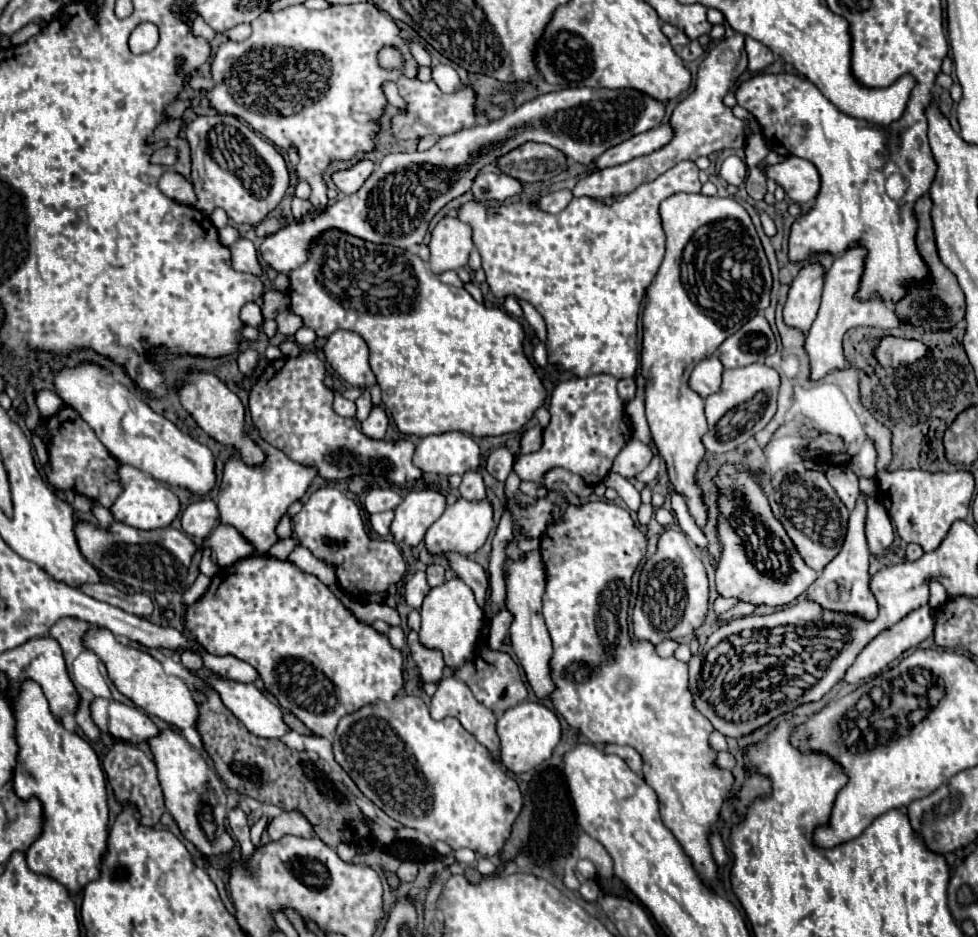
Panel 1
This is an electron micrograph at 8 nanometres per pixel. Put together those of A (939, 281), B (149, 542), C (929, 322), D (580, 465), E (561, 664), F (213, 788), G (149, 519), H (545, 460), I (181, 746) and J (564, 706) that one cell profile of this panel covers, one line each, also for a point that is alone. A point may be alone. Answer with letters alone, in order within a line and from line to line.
A C
B
D H
E J
F I
G

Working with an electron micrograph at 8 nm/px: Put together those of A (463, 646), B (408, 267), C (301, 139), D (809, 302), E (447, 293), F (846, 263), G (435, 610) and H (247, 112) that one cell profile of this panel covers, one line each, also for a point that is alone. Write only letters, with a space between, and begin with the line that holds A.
A G
B E
C H
D
F

